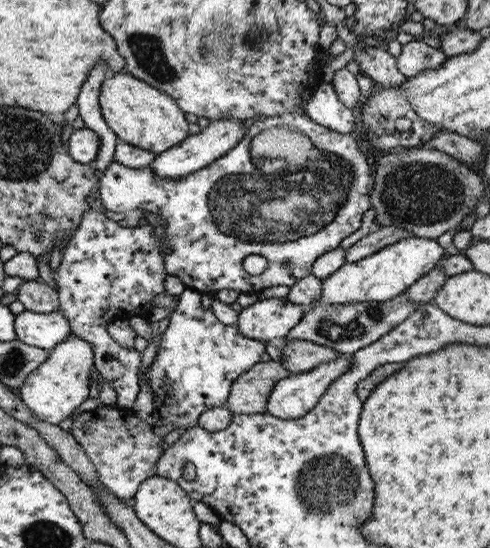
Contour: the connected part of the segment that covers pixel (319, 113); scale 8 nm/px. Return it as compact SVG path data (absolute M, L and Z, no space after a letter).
M321 81L318 88L311 92L306 113L311 120L331 130L341 134L356 134L359 116L343 105L332 83Z

